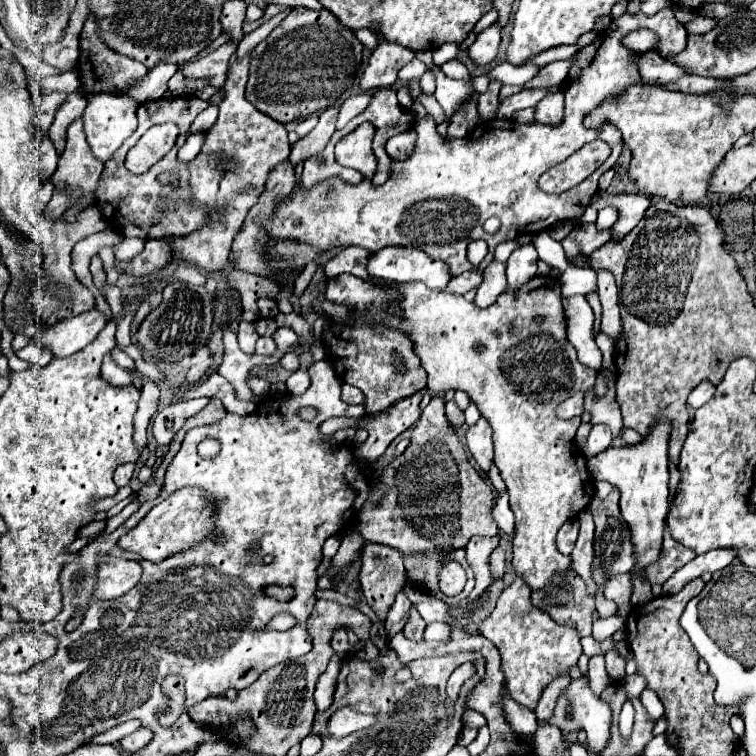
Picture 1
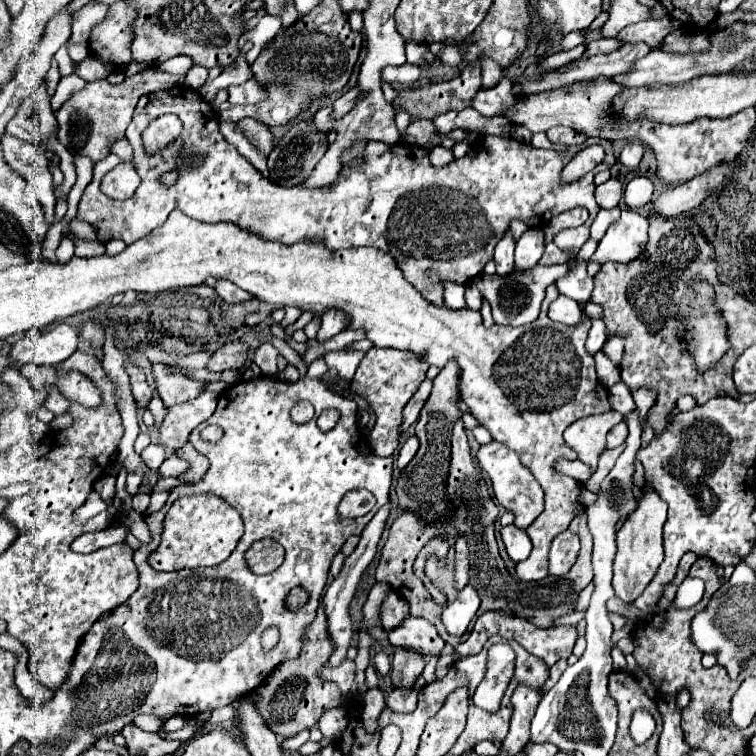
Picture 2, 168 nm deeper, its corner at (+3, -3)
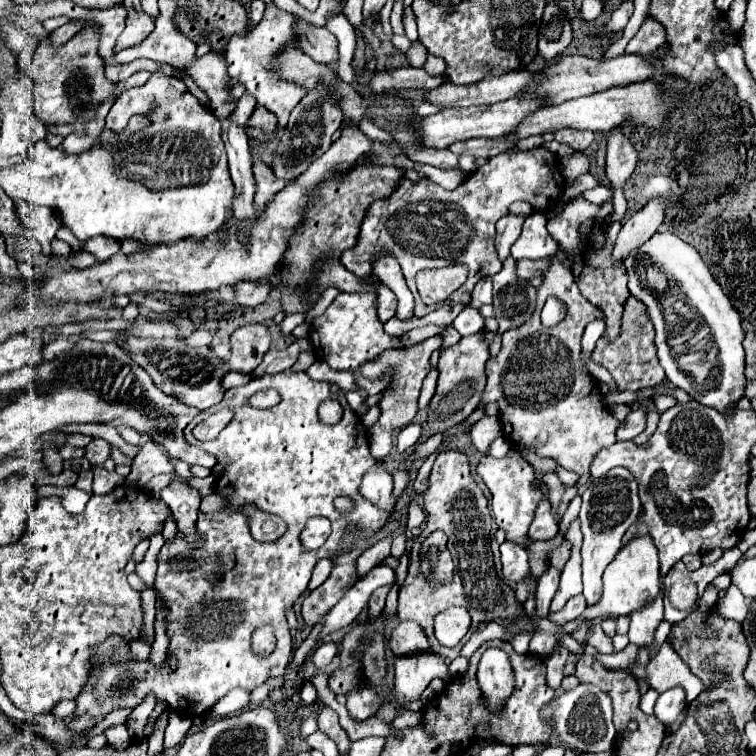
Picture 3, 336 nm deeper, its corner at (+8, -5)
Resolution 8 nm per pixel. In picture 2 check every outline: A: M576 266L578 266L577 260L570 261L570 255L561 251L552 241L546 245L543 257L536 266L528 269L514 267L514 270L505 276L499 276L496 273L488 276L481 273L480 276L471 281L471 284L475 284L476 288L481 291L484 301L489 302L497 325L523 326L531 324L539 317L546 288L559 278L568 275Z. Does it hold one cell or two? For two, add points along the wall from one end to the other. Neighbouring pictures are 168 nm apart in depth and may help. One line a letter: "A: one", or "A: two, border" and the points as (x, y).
A: two, border (570, 261), (552, 265), (537, 263)

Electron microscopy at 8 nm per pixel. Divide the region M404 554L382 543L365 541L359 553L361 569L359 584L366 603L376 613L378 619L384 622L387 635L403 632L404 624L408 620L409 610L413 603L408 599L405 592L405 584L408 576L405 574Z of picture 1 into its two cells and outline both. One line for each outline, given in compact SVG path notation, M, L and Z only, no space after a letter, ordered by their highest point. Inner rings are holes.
M365 541L359 553L361 569L359 574L359 584L366 603L370 609L376 613L380 621L384 621L390 612L390 607L394 604L395 595L400 589L405 588L408 576L405 574L404 554L397 549L393 549L382 543Z
M405 588L400 589L395 595L394 604L390 607L390 612L384 622L387 635L393 636L395 633L403 632L404 624L408 620L409 610L413 603L406 596Z

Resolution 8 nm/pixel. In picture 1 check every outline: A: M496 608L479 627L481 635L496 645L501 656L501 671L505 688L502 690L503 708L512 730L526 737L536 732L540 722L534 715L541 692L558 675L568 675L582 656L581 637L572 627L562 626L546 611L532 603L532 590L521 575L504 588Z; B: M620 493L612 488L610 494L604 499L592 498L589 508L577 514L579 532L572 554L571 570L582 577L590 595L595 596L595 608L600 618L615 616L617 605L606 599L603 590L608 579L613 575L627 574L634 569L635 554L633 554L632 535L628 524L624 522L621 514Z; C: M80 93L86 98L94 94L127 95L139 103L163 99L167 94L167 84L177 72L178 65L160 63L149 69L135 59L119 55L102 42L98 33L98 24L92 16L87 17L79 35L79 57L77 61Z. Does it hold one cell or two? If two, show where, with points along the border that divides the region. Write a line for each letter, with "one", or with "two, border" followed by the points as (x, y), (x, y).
A: two, border (504, 688), (514, 701), (533, 711)
B: two, border (589, 507), (594, 523), (590, 575), (596, 587), (595, 595)
C: two, border (148, 70), (138, 83), (133, 84), (126, 90), (127, 94)

